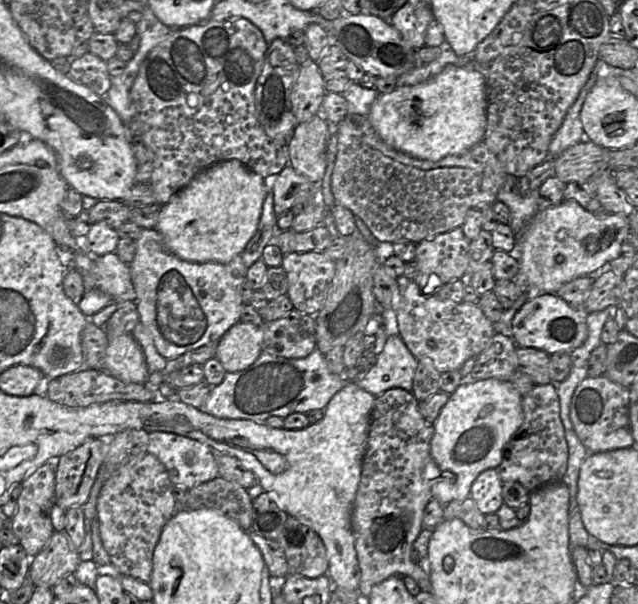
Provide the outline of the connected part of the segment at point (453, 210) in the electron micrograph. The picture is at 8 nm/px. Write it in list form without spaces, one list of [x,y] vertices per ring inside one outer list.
[[[346,115],[337,125],[337,138],[337,156],[331,176],[334,204],[349,209],[359,217],[381,244],[400,240],[418,244],[462,226],[470,208],[497,201],[497,193],[508,175],[484,141],[460,155],[447,156],[439,161],[421,160],[386,144],[364,115]]]

